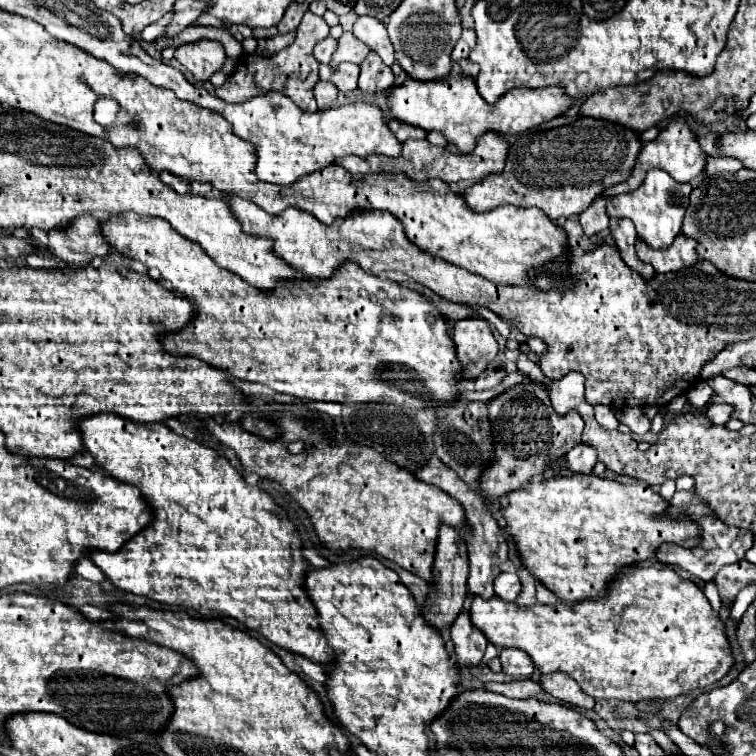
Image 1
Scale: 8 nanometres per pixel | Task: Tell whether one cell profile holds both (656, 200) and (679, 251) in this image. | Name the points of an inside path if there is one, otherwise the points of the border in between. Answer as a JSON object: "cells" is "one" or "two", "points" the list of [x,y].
{"cells":"two","points":[[639,239],[647,242],[653,249],[664,249],[666,246],[671,246],[676,236],[681,233]]}

